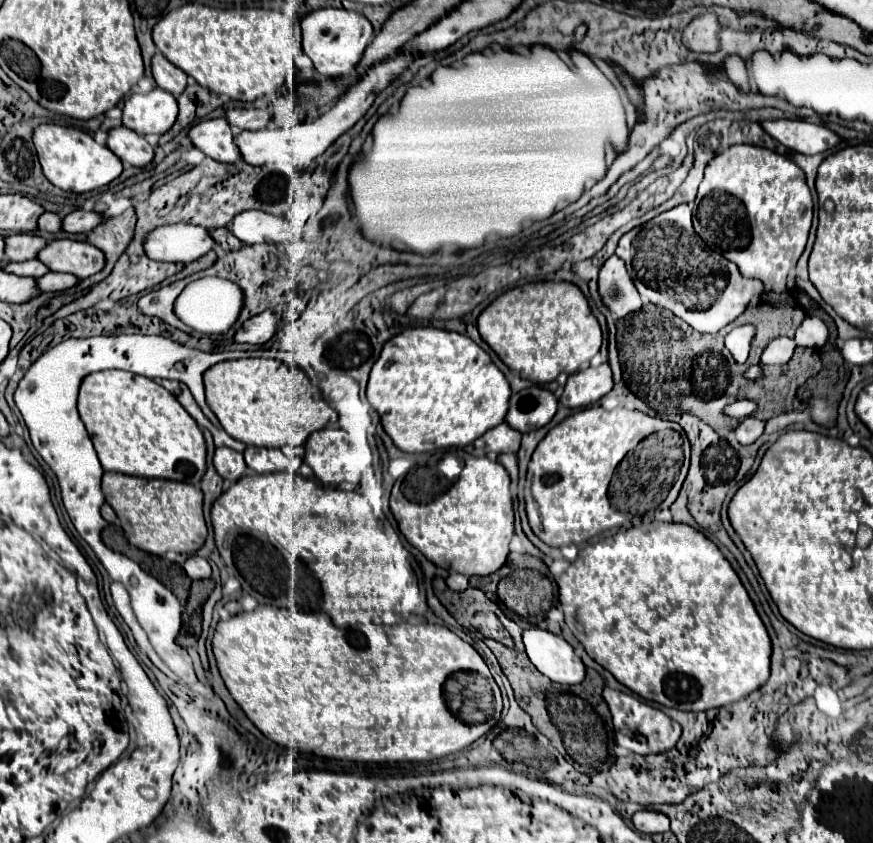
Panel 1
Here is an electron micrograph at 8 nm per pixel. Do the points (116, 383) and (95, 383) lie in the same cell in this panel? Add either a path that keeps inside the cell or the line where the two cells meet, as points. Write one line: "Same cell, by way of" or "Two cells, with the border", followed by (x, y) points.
Same cell, by way of (101, 389)

